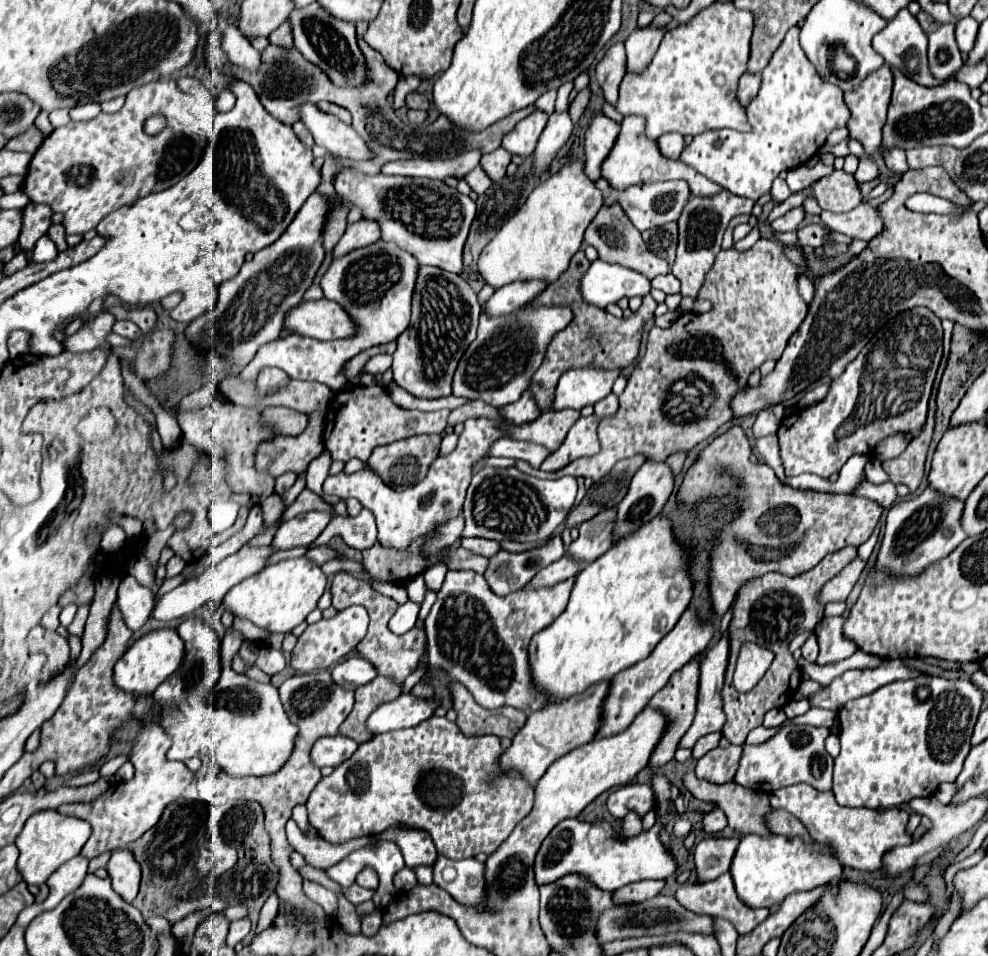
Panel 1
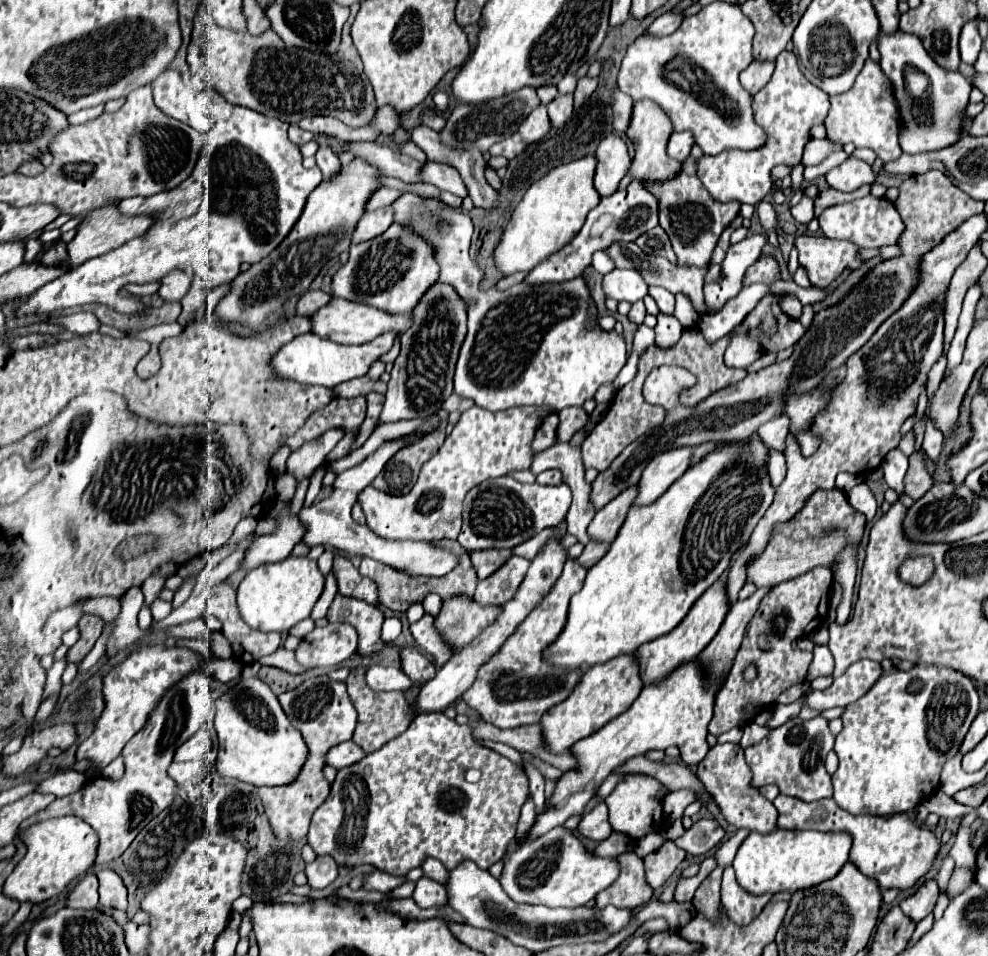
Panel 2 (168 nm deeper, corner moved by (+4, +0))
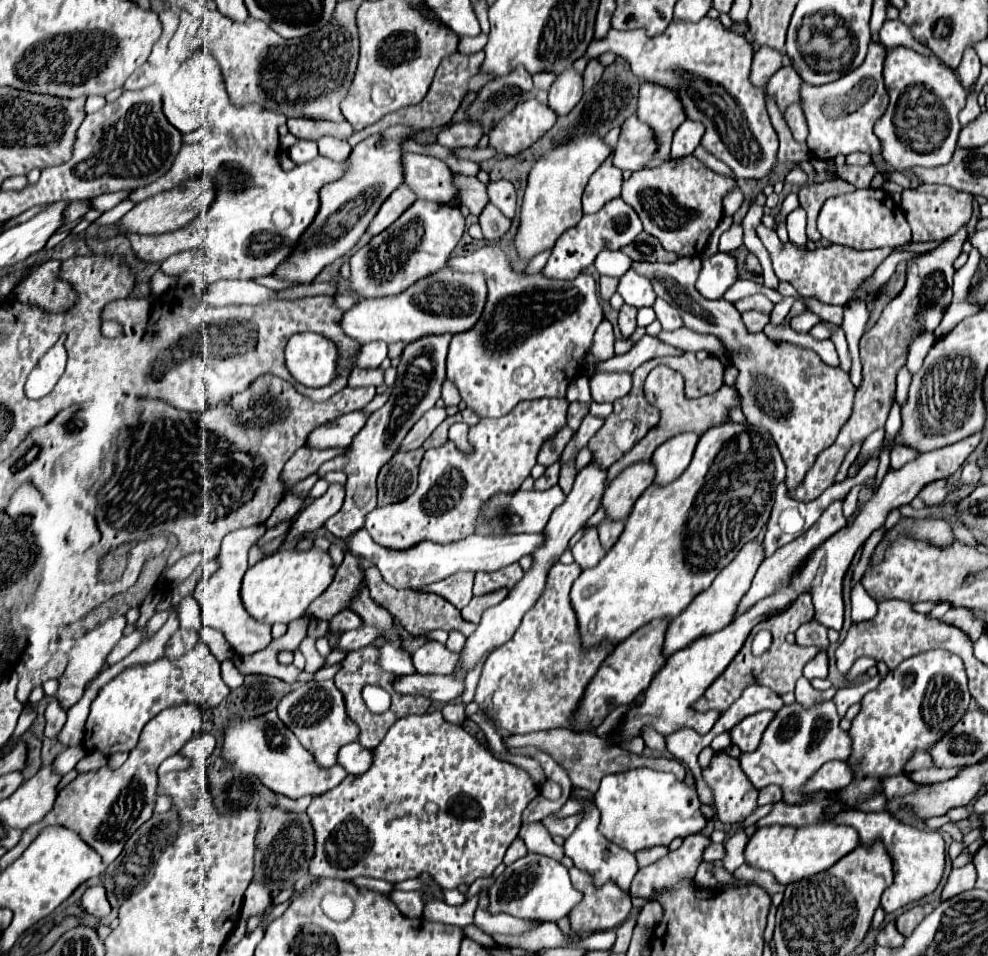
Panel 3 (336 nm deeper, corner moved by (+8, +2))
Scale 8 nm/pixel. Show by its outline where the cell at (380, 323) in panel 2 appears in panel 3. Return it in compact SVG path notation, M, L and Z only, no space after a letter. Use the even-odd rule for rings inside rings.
M450 268L438 270L434 276L426 276L412 284L398 296L388 298L366 298L344 312L340 328L346 336L358 344L382 340L390 342L412 342L426 334L458 334L470 330L482 314L486 302L486 280L482 274L462 274Z

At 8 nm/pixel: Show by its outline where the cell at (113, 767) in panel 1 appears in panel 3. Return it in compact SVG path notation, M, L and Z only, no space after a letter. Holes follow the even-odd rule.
M210 648L190 650L178 658L160 658L150 664L138 664L120 672L114 680L100 688L92 702L90 716L86 720L86 736L82 746L86 752L102 752L110 756L114 752L130 752L140 738L142 728L158 712L180 702L198 704L202 710L218 706L230 688L220 678L220 662Z

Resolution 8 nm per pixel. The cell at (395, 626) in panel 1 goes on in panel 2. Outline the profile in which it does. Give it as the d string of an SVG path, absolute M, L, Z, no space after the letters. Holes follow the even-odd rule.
M396 616L392 618L386 618L384 620L384 626L382 626L382 642L388 642L388 640L394 640L396 636L400 636L400 630L402 630L402 624Z

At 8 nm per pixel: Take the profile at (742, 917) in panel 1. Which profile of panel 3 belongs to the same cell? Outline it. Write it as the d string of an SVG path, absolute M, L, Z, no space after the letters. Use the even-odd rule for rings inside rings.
M742 864L732 876L734 876L736 880L746 882L746 884L752 884L752 886L760 886L760 888L764 888L770 896L774 896L776 892L782 892L782 890L784 890L784 886L778 884L770 872L754 870L754 868L746 866L746 864Z

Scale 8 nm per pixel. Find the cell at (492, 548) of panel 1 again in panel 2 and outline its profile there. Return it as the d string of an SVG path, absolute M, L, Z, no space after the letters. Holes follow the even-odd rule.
M480 550L480 552L474 552L472 564L478 578L484 580L486 576L492 576L492 572L496 572L500 566L504 566L506 558L510 556L512 556L512 550L486 550L486 552Z

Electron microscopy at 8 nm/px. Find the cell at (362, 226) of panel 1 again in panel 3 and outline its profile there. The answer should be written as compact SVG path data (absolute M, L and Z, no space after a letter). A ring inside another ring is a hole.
M402 184L400 188L396 188L396 190L384 200L380 212L376 212L376 216L374 216L374 220L370 222L370 228L366 230L366 234L368 234L368 236L376 236L376 234L380 234L382 230L386 230L414 200L416 200L416 194L414 194L408 186Z

